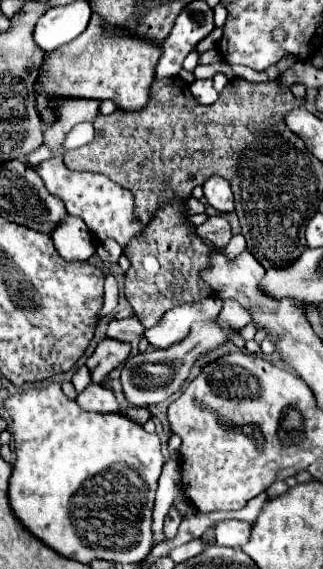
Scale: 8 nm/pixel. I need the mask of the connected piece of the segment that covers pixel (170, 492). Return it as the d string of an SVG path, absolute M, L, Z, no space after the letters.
M168 457L168 461L162 467L162 475L160 475L160 485L158 485L158 493L156 493L156 505L154 505L154 539L156 543L164 541L164 533L162 533L162 523L164 517L168 515L174 499L182 493L182 483L180 483L180 461L178 457Z

